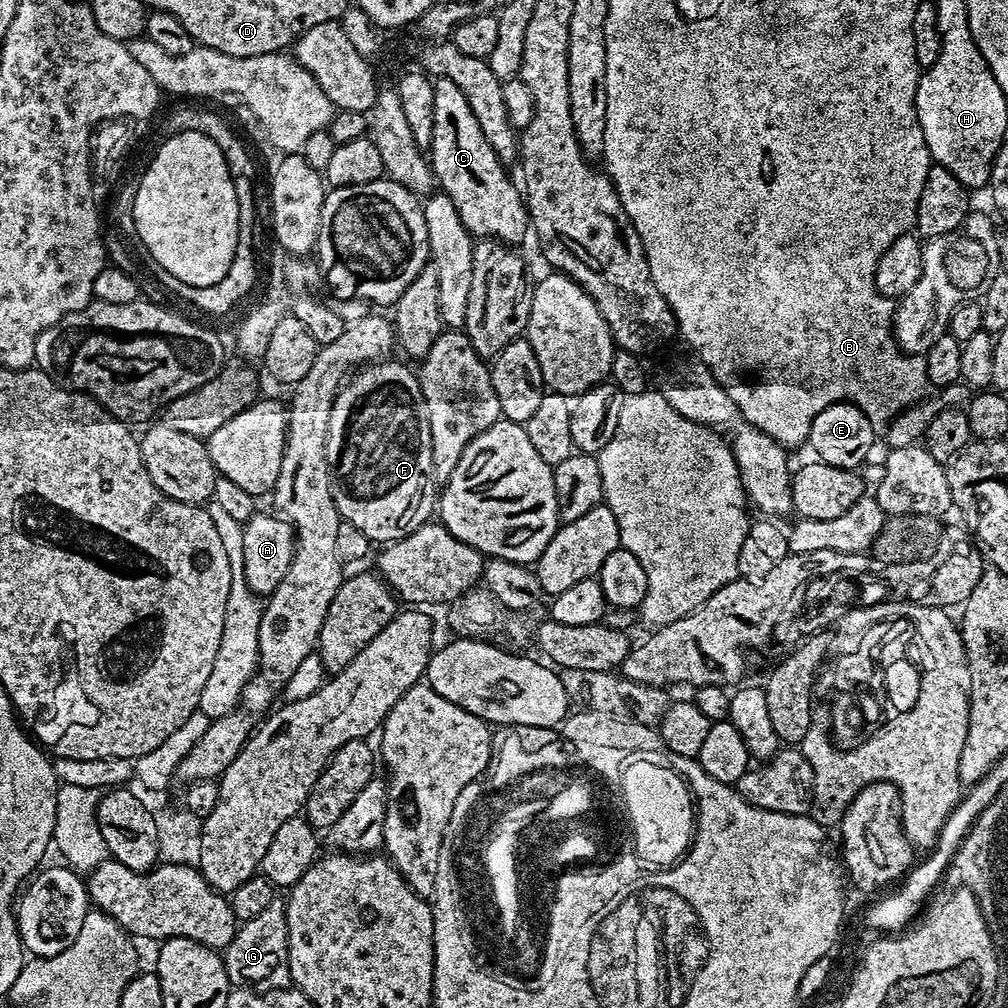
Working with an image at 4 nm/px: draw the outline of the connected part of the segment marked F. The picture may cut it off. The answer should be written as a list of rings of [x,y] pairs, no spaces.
[[[385,358],[379,362],[373,362],[361,367],[359,371],[341,387],[339,394],[336,396],[334,406],[330,410],[330,430],[326,438],[328,472],[332,475],[332,493],[334,494],[334,502],[340,511],[340,519],[349,520],[354,526],[358,526],[358,530],[362,530],[362,534],[366,534],[369,542],[376,542],[376,540],[380,540],[379,542],[391,542],[414,534],[414,530],[418,530],[423,524],[427,524],[433,519],[434,509],[438,504],[438,481],[432,469],[430,422],[428,421],[426,402],[422,398],[420,382],[417,373],[413,371],[413,369],[411,372],[406,365],[399,364],[398,361],[392,359],[393,358]]]

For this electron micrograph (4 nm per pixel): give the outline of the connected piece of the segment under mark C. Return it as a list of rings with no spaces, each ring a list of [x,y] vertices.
[[[437,79],[434,83],[434,134],[430,163],[437,185],[442,189],[443,195],[448,196],[450,202],[454,202],[458,218],[462,218],[462,226],[466,226],[473,238],[500,240],[503,244],[516,246],[524,235],[529,235],[528,205],[517,181],[515,184],[508,177],[509,169],[500,161],[490,142],[486,142],[486,134],[482,134],[482,126],[478,126],[478,118],[474,118],[474,110],[470,110],[466,94],[462,94],[462,90],[458,90],[458,86],[454,86],[454,82],[449,80]]]

